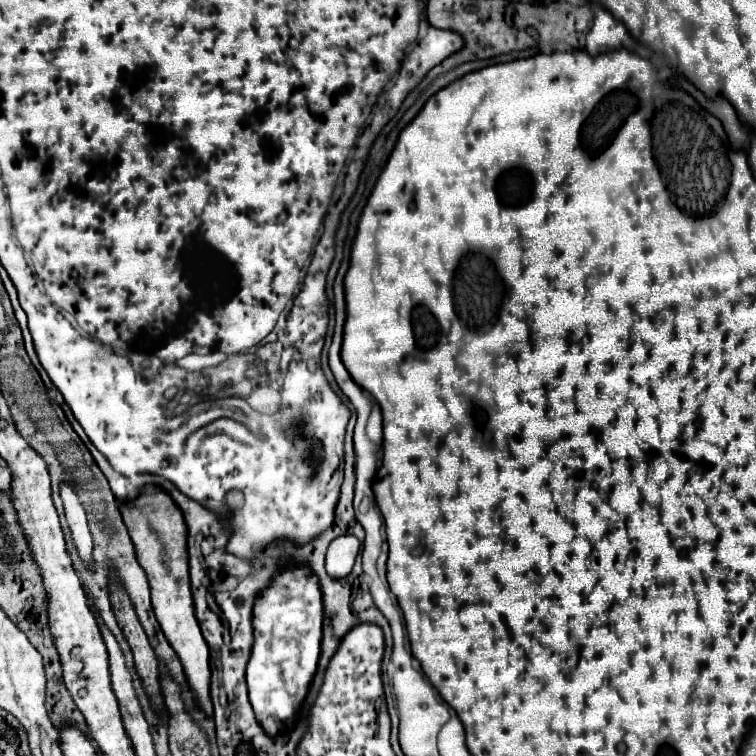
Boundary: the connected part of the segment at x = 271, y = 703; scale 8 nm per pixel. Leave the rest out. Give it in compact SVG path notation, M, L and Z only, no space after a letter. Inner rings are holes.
M290 566L276 572L276 580L272 580L254 602L254 646L246 668L246 682L256 718L270 736L294 726L296 712L314 678L320 658L322 610L324 604L318 576L312 574L308 566Z

